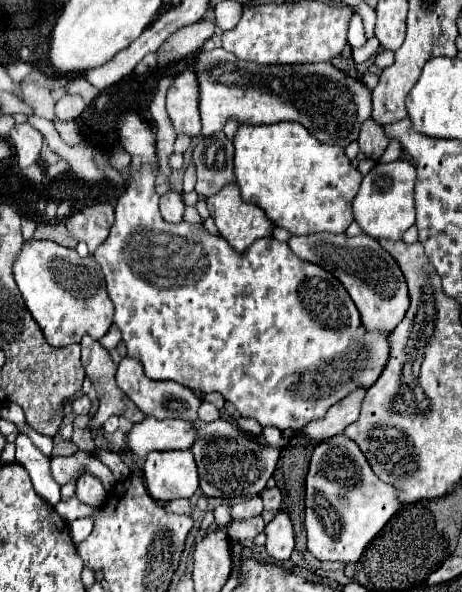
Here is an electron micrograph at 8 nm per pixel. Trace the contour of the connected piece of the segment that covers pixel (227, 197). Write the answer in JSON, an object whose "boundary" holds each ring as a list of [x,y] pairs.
{"boundary":[[[227,184],[221,192],[207,198],[207,208],[221,236],[237,250],[247,250],[255,240],[273,234],[273,224],[255,204],[241,200],[237,184]]]}

